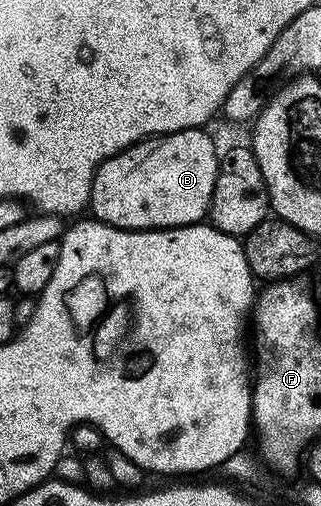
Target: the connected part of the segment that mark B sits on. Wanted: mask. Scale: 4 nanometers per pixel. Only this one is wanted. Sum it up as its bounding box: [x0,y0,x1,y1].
[89,129,220,229]

